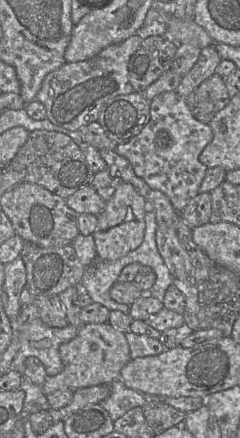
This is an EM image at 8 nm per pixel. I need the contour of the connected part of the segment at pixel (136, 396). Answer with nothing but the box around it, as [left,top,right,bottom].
[100,378,147,421]

